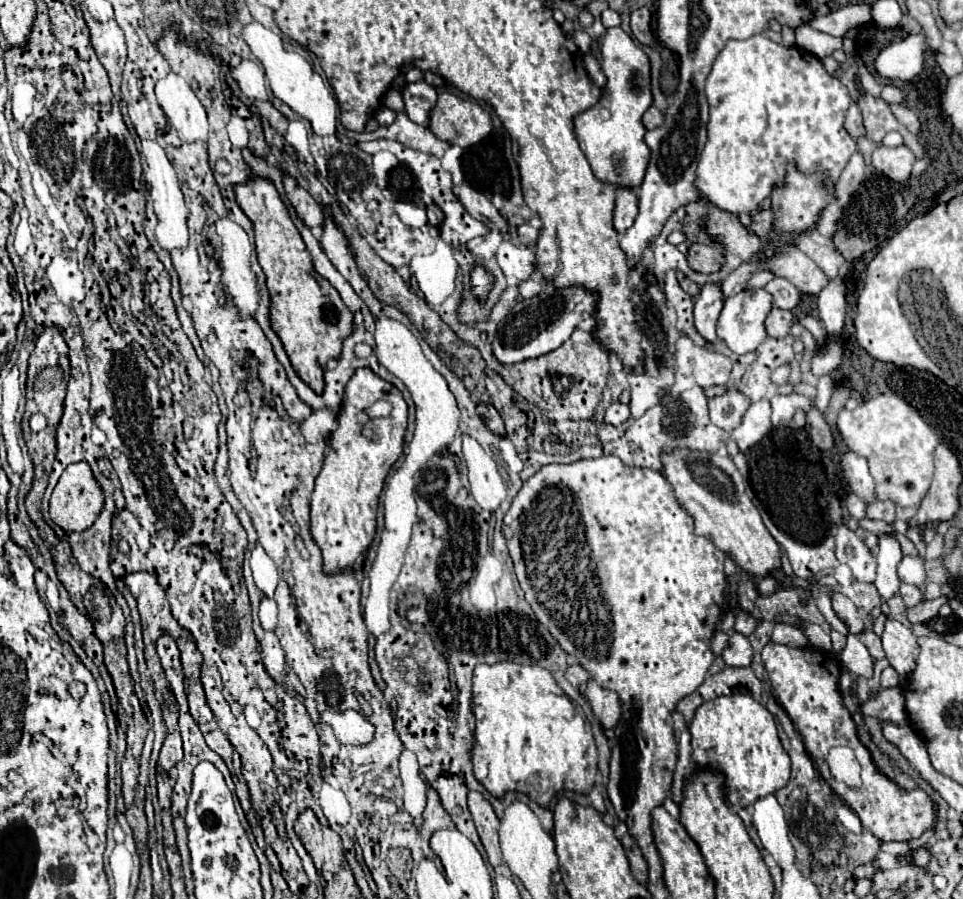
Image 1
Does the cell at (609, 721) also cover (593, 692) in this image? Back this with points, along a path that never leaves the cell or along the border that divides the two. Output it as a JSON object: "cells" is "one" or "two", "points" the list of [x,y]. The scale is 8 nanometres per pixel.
{"cells":"one","points":[[606,719]]}

